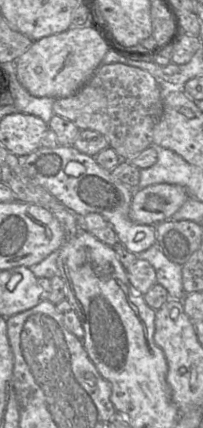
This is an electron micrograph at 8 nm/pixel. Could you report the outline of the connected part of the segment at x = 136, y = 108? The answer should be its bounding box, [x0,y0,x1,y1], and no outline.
[53,63,163,160]

